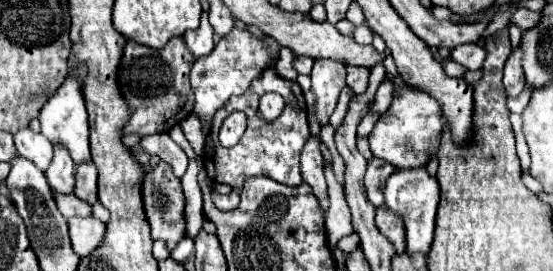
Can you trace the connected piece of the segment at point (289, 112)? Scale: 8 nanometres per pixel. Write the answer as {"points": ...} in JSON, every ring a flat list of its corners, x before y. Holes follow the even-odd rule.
{"points":[[268,69,262,73,260,79,256,79,250,85,250,89,244,95,232,97,226,103,226,107,214,115,212,129,210,129,210,135,206,137,206,147,204,147,204,155,202,155,204,165,206,165,206,173,210,175,210,181,230,185,232,189,242,189,244,179,252,177,252,175,264,175,264,177,270,177,270,179,284,183,288,187,298,187,302,183,300,151,302,151,304,143,308,141,308,137,310,137,310,129,308,129,308,121,306,121,306,101,304,101,300,85,296,81,286,81,274,69],[266,91,276,91,286,99,286,107,284,107,282,115,278,119,274,119,272,123,258,119,258,113,256,113,260,93,266,93],[236,111,246,113,248,127,246,127,246,133,242,135,238,145,224,149,218,143,218,129,221,128,222,121]]}

